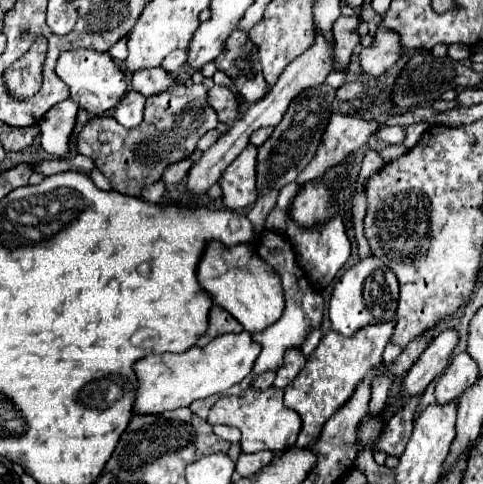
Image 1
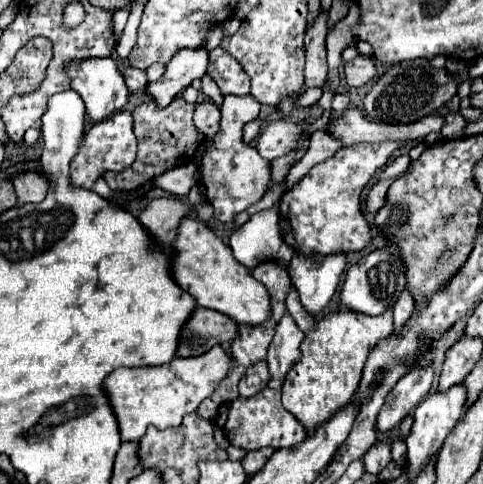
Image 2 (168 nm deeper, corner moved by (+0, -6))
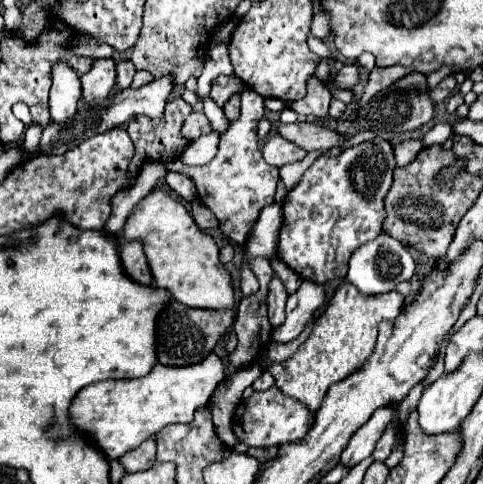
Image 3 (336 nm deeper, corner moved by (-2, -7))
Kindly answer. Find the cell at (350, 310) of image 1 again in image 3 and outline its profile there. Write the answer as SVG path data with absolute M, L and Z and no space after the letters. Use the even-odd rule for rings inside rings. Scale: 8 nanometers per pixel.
M382 232L380 236L376 236L376 240L370 240L368 244L362 244L360 248L356 248L350 260L350 270L346 280L352 282L362 294L370 296L370 294L396 290L396 286L404 280L410 280L412 274L414 274L414 258L408 252L408 248L404 248L398 240Z

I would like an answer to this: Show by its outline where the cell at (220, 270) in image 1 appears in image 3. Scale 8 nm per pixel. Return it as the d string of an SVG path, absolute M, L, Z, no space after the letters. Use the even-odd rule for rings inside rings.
M154 188L136 204L118 240L142 242L154 284L162 290L168 290L174 300L190 308L232 308L232 280L228 270L218 262L216 242L210 234L204 234L196 226L188 210L180 202L176 202L166 190Z

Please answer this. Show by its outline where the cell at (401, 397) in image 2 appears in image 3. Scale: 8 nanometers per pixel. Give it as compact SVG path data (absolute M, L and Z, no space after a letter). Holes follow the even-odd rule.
M388 406L388 408L378 408L372 418L356 430L356 434L350 438L348 446L344 448L342 456L340 456L340 464L348 466L348 468L354 468L360 460L368 458L378 442L378 438L382 436L384 428L390 424L392 416L396 414L396 406Z

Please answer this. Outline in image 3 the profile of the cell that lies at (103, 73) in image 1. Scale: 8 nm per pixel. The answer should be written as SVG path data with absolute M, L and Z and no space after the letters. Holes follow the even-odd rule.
M112 58L96 60L92 64L92 72L86 72L82 78L82 96L88 104L104 104L110 96L116 82L116 64Z

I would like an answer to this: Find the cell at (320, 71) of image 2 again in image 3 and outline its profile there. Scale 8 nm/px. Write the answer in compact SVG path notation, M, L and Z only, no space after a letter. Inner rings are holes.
M314 76L308 80L308 94L302 100L296 100L292 104L288 104L294 112L298 114L306 114L306 116L314 116L316 122L318 120L328 120L328 106L330 106L332 94L328 92L326 84L316 80Z

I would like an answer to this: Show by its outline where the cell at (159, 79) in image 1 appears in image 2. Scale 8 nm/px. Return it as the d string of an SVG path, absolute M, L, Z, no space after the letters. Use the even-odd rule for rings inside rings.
M128 67L124 71L124 81L126 81L126 85L128 85L130 91L144 91L148 87L146 73L138 71L138 69L132 69L132 67Z

